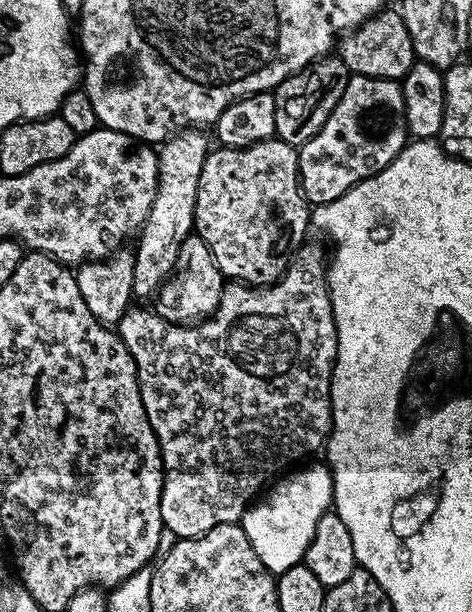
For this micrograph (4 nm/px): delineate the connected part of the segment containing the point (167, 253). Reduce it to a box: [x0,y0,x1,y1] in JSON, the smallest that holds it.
[133,127,210,301]

